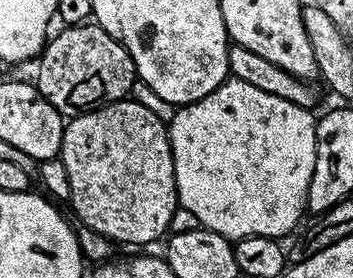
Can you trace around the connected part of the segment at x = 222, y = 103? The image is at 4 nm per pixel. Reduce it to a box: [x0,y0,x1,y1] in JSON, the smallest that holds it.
[166,78,317,241]

